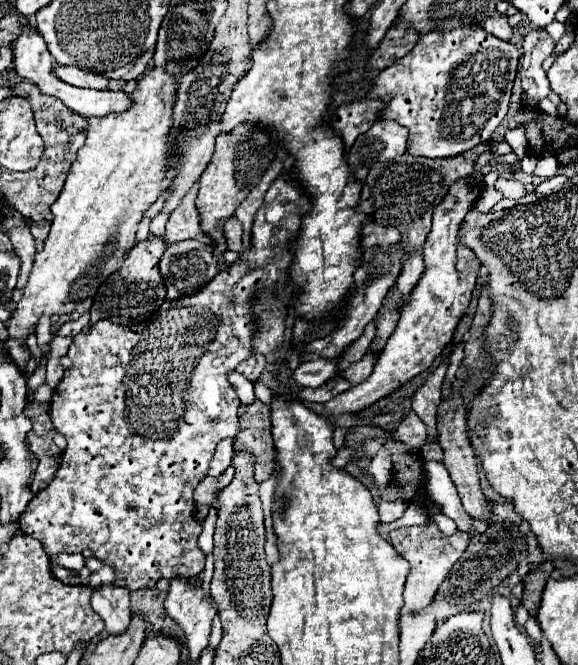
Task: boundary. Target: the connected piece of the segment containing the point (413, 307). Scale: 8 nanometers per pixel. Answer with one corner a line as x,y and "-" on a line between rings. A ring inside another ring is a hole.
464,178
464,180
458,180
456,184
452,184
446,198
440,202
440,206
436,206
436,212
432,216
432,230
424,242
426,268
400,312
396,332
392,332
392,336
388,338
388,344
380,352
374,372
362,384
350,388
348,392
342,392
340,396
334,396
330,402
324,404
324,408
330,416
356,414
356,412
372,406
380,398
386,398
396,388
406,384
410,378
424,372
434,362
434,358
444,350
444,346
452,340
452,334
470,304
472,290
474,290
478,270
480,270
480,260
466,246
461,245
458,238
458,228
460,228
470,206
475,204
478,194
480,194
480,186
476,186
476,184
472,186
-
464,272
468,276
476,274
474,280
470,282
470,278
466,278

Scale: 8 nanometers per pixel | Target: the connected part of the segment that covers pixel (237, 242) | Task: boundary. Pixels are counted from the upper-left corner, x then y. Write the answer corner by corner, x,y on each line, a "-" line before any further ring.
234,216
230,220
226,220
224,236
228,242
228,250
234,250
234,252
242,250
242,224
238,220
234,220

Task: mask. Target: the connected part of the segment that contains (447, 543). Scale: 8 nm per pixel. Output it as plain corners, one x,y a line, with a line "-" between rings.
430,522
430,526
396,528
396,530
390,532
390,542
398,550
398,554
404,560
410,562
410,574
408,574
406,586
404,586
406,604
400,610
400,616
404,616
404,614
418,614
420,610
424,610
434,600
434,594
436,594
438,586
442,584
442,580
450,572
452,564
462,556
462,552
466,550
470,538
464,532
458,532
454,536
444,536
436,528
436,524

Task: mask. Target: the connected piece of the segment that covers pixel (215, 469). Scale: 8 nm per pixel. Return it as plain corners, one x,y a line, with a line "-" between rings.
222,440
218,446
216,446
216,452
210,460
210,466
208,466
208,476
222,476
224,470
230,466
232,462
232,456
234,456
234,450
232,450
232,440

